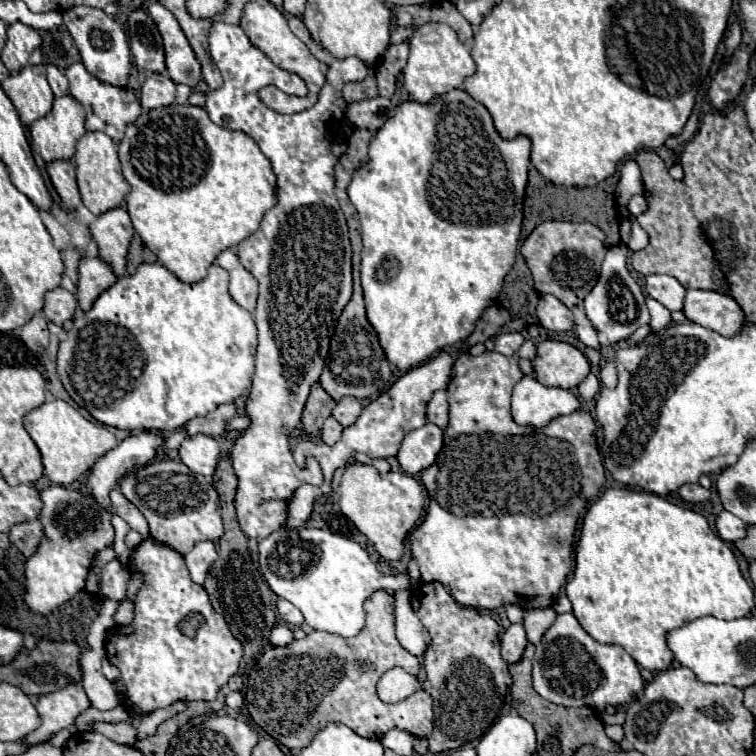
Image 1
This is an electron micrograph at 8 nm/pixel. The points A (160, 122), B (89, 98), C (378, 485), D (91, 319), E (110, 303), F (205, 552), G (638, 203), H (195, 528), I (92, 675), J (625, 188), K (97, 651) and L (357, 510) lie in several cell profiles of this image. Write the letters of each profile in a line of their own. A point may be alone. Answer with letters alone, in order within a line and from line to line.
A
B
C L
D E
F
G
H
I K
J

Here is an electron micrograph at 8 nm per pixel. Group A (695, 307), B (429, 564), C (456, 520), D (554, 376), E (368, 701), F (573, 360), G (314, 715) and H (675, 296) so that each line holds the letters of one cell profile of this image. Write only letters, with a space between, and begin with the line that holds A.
A
B C
D F
E G
H

